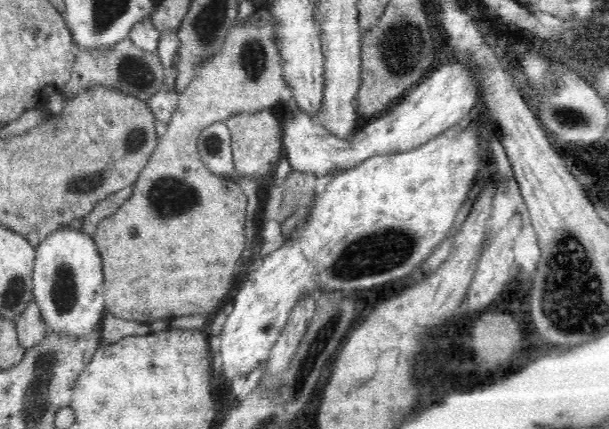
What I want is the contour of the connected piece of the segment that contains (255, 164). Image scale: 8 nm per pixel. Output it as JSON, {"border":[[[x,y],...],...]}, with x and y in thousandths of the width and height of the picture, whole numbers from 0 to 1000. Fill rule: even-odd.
{"border":[[[445,254],[429,261],[392,263],[371,280],[381,317],[383,389],[396,413],[424,413],[425,394],[437,382],[448,382],[458,373],[463,345],[463,303],[458,280]]]}

